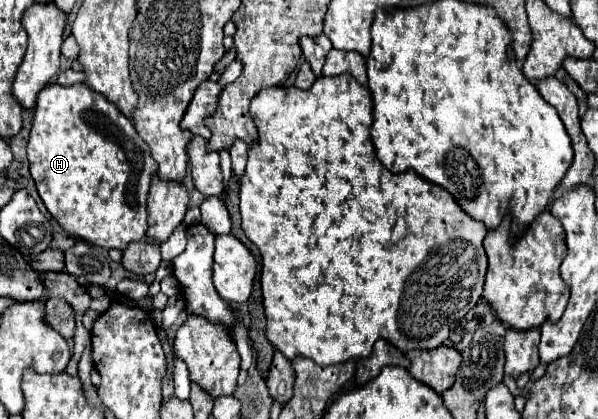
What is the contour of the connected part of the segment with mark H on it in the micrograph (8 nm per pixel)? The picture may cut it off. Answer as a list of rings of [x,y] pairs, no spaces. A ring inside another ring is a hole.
[[[57,83],[47,85],[37,95],[37,107],[27,145],[31,177],[39,191],[39,197],[53,219],[87,243],[105,249],[125,249],[133,241],[141,241],[147,231],[147,193],[151,177],[157,173],[155,159],[149,153],[147,143],[139,137],[133,123],[101,93],[87,85],[63,87]]]

